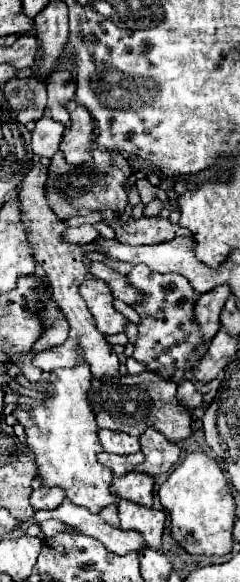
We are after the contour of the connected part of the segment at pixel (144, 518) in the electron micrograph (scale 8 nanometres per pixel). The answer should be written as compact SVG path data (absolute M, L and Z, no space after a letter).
M120 501L118 503L118 517L122 529L134 529L144 537L144 547L158 549L162 543L162 531L164 531L164 511L142 507L138 503Z

